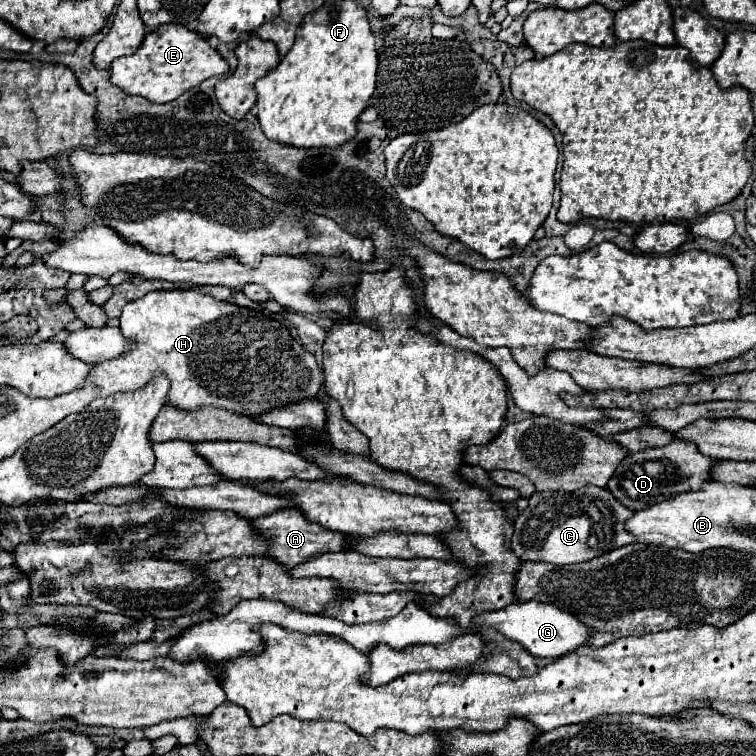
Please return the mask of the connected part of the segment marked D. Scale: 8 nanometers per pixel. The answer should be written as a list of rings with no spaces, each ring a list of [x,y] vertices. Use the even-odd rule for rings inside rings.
[[[675,441],[663,449],[643,449],[643,453],[629,453],[625,461],[615,469],[607,489],[613,497],[633,511],[643,511],[649,505],[671,499],[685,491],[699,491],[711,479],[715,459],[703,455],[691,441]]]

